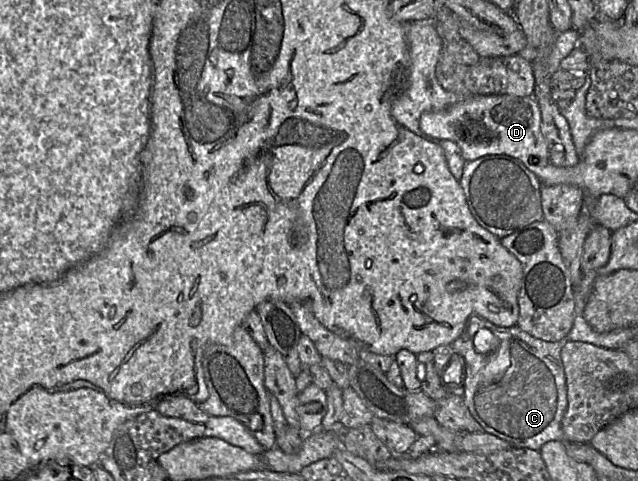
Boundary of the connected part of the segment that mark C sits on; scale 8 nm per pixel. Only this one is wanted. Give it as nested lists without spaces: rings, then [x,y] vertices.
[[[478,316],[467,320],[463,333],[450,346],[465,360],[459,393],[483,432],[508,442],[512,448],[539,451],[546,442],[565,442],[561,421],[568,400],[560,358],[565,342],[547,342],[517,326],[497,326]]]

